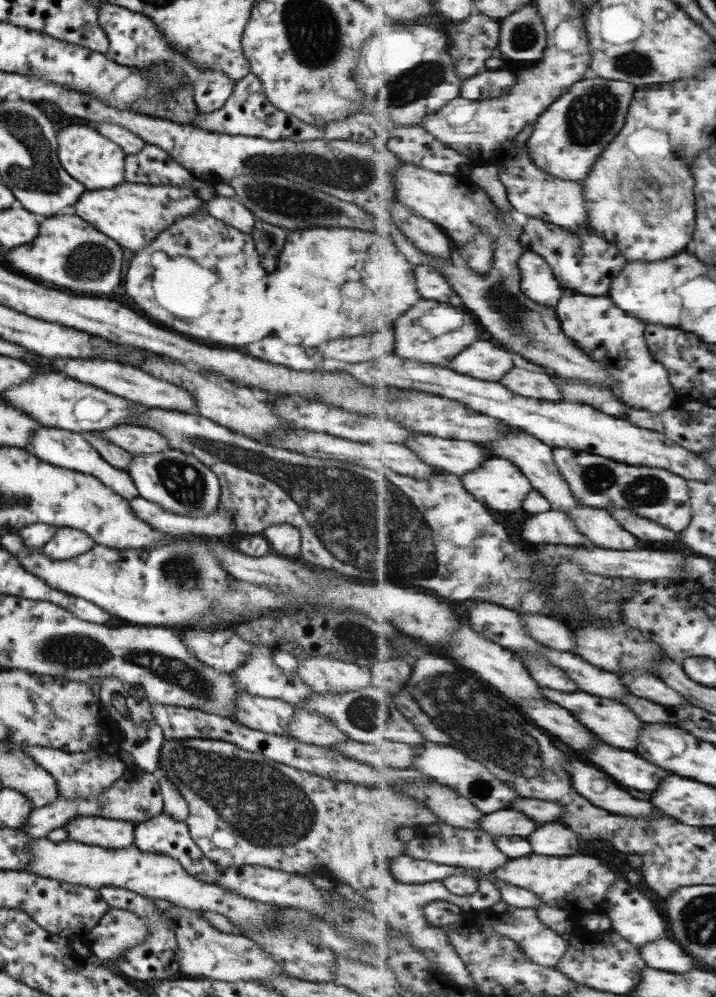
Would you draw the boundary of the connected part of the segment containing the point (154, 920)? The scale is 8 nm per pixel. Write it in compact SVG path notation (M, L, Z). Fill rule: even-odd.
M105 885L105 887L99 888L98 892L108 908L133 912L139 920L143 920L147 924L147 937L141 941L141 944L133 948L127 948L127 951L115 961L117 962L117 968L123 974L127 974L127 976L137 980L151 980L151 978L166 980L180 976L180 973L177 972L178 962L175 955L177 943L175 936L167 929L167 923L165 923L161 911L157 910L147 898L123 888Z

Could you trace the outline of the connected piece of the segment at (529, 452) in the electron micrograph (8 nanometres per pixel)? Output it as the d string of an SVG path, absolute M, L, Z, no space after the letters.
M509 432L509 434L505 434L505 438L501 436L499 440L495 440L495 442L489 444L483 444L483 446L491 448L493 454L515 462L515 464L523 470L523 474L531 480L531 484L533 484L537 490L541 490L543 494L547 494L547 498L549 498L551 504L553 504L553 510L569 512L569 510L573 510L573 508L579 506L577 500L575 500L573 494L571 494L571 487L563 480L565 477L561 475L560 469L556 465L556 461L554 460L555 450L551 445L541 442L539 438L531 436L531 434L527 434L527 432Z

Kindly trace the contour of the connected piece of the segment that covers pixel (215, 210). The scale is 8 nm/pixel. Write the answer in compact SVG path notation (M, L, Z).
M215 196L206 202L205 209L209 216L221 220L239 232L250 234L252 231L254 216L237 198Z

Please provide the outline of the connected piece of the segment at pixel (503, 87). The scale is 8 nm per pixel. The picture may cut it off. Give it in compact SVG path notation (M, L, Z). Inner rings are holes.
M501 69L487 70L464 78L460 96L469 100L480 101L494 99L496 96L500 98L501 95L506 95L515 83L515 72Z

